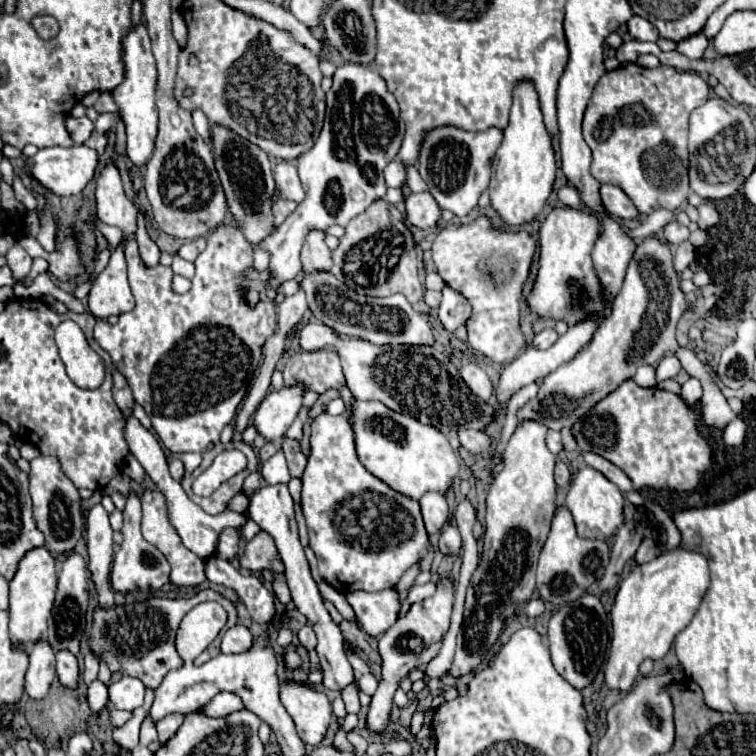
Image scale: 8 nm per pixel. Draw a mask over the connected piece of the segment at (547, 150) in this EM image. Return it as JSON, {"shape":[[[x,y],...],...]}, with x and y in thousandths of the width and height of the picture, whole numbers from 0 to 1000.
{"shape":[[[685,108],[677,122],[675,161],[667,169],[667,183],[653,209],[653,235],[646,246],[651,272],[675,299],[690,299],[706,291],[730,254],[733,230],[735,209],[730,180],[720,167],[709,116],[704,114],[704,108]]]}

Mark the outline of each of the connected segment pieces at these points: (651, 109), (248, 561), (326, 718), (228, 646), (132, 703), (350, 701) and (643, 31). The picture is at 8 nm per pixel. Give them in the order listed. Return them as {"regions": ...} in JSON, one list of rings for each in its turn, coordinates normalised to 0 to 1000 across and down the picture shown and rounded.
{"regions":[[[[823,85],[802,95],[778,135],[772,185],[783,198],[783,233],[791,241],[820,246],[847,283],[870,275],[897,278],[913,254],[910,246],[910,153],[937,132],[939,114],[921,95],[897,95],[886,87],[868,93]]],[[[341,704],[336,709],[336,714],[331,714],[325,720],[325,725],[315,741],[317,741],[317,749],[331,757],[341,757],[349,751],[370,757],[370,738],[368,738],[362,714],[354,704]]],[[[378,899],[370,905],[370,926],[386,947],[397,979],[407,987],[421,987],[439,950],[434,921],[410,905]]],[[[310,828],[304,831],[294,844],[294,862],[310,865],[310,862],[325,862],[333,854],[333,839],[325,828]]],[[[161,897],[159,902],[151,902],[143,910],[146,929],[156,939],[169,939],[169,942],[175,942],[177,937],[188,934],[190,915],[193,915],[193,910],[183,897]]],[[[463,905],[463,907],[458,907],[458,910],[452,913],[452,926],[455,926],[455,931],[460,934],[460,944],[468,942],[468,937],[463,937],[463,934],[471,934],[471,942],[474,942],[476,929],[474,929],[474,913],[471,913],[468,905]]],[[[836,21],[831,26],[831,45],[839,53],[849,53],[849,56],[868,56],[870,53],[870,40],[852,24],[847,21]]]]}

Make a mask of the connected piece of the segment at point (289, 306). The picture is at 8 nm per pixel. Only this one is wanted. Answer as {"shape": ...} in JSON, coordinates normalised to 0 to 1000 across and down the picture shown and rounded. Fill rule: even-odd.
{"shape":[[[394,384],[389,392],[381,392],[376,399],[368,402],[368,439],[381,442],[405,413],[405,392],[399,384]]]}

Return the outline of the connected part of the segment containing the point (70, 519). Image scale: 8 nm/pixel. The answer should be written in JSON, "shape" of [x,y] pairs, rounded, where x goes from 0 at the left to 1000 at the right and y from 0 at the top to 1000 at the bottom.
{"shape":[[[48,603],[40,608],[40,656],[45,664],[45,688],[50,698],[61,709],[61,725],[74,733],[93,730],[111,698],[111,680],[108,680],[108,659],[103,653],[103,646],[95,640],[95,635],[79,622],[79,608],[74,603]]]}

